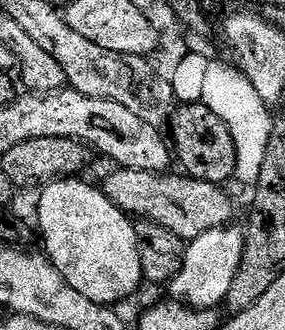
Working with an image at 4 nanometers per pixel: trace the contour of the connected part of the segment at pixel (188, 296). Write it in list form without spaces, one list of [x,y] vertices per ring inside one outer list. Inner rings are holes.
[[[229,224],[223,228],[208,230],[187,243],[182,263],[168,282],[172,294],[170,296],[175,301],[196,310],[213,310],[223,305],[248,241],[247,231],[244,232],[236,225]]]

